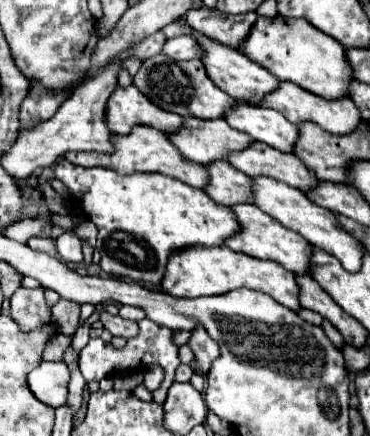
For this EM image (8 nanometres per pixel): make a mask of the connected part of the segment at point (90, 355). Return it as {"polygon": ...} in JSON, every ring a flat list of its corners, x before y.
{"polygon":[[145,317,145,319,139,321,137,337,129,339,123,349,115,349,111,343,103,343,99,337,89,339,89,343,81,349,79,363,81,363,81,373,83,373,87,383,101,381,103,377,107,377,111,373,123,373,123,371,133,371,133,369,145,369,145,367,151,367,151,365,159,365,165,371,165,379,163,379,161,387,153,393,153,401,157,401,161,405,161,403,165,403,167,391,169,391,169,387,173,383,173,377,175,377,175,369,177,369,177,363,179,363,177,361,177,351,179,351,179,347,173,343,173,329,161,327,161,325,157,325,157,323,153,323,151,319]]}

